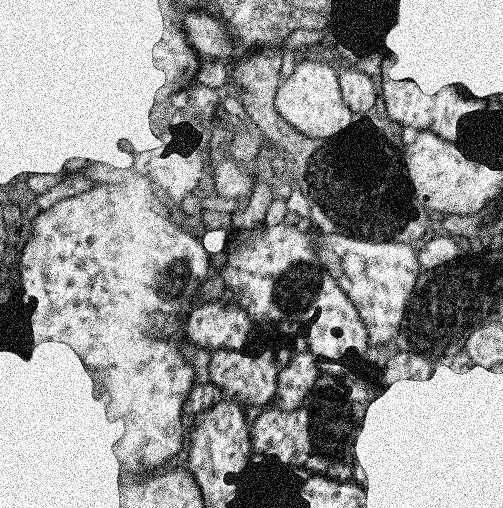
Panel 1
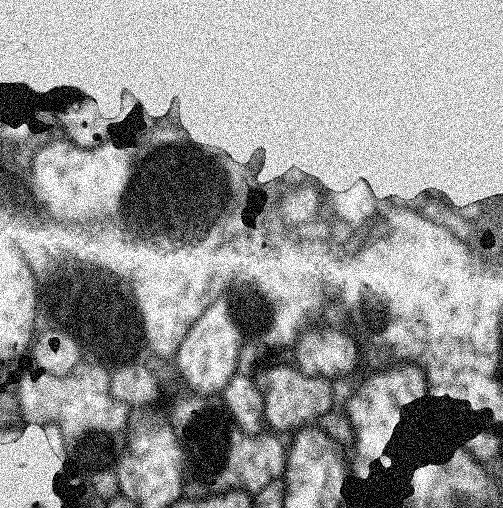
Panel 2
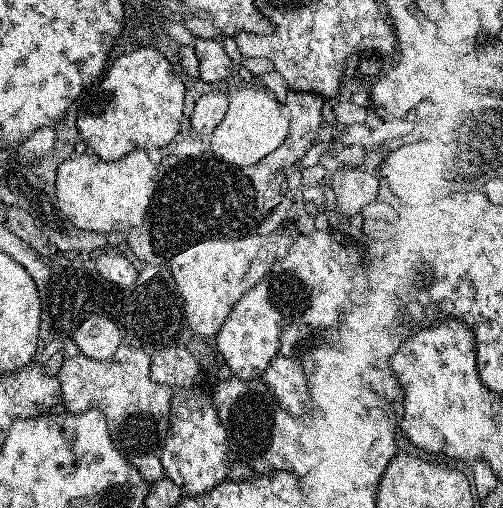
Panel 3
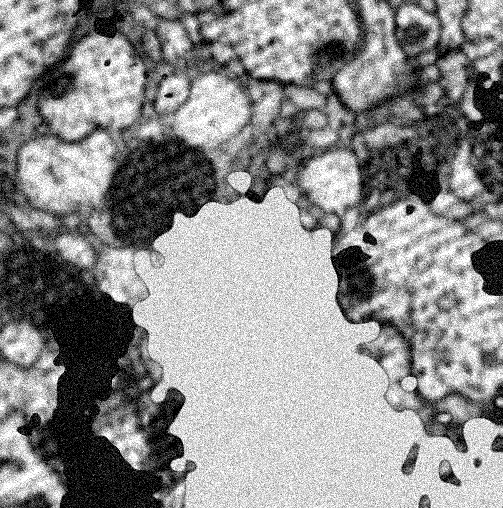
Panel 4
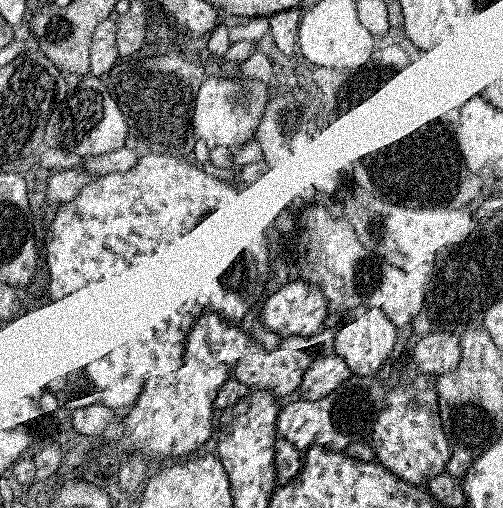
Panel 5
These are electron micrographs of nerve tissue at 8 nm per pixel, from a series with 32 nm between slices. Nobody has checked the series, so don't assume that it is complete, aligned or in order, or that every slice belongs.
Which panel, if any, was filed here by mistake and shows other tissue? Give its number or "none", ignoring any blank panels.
none

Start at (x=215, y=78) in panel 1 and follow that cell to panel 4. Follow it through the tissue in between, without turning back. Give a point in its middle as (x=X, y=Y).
(x=305, y=97)

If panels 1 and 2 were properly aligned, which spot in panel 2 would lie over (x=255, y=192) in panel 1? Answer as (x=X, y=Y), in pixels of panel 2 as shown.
(x=279, y=215)

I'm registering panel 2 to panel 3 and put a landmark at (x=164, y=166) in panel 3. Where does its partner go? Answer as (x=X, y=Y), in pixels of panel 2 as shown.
(x=139, y=154)

